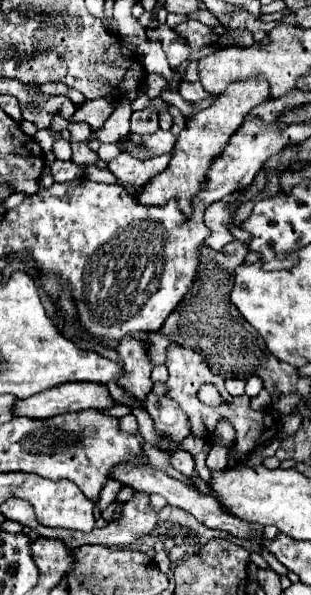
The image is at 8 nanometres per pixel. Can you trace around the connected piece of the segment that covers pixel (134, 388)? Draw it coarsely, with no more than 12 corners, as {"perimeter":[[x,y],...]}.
{"perimeter":[[122,338],[118,354],[124,388],[142,408],[152,392],[146,344]]}

